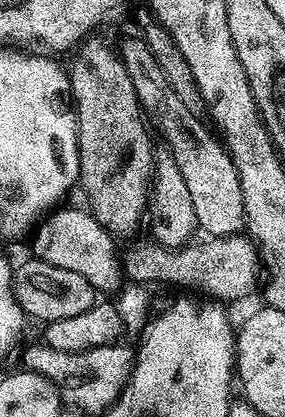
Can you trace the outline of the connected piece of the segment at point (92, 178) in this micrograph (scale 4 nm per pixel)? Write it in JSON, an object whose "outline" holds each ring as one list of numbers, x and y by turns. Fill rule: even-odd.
{"outline":[[89,38,87,41,79,44,76,56,72,59,72,67,67,68,68,84,72,90,72,106,76,113,76,157,78,160,78,191,84,194,83,202,86,204,92,216,98,221,98,225,106,228,114,237,120,235,132,235,139,229,140,223,145,222,146,212,148,210,148,197,152,186,152,173,154,170,154,150,152,151,152,139,148,136,149,128,146,126,146,120,140,109,140,102,134,93,134,83,130,81,130,75,126,73,126,69,122,65,119,56,100,39]]}

